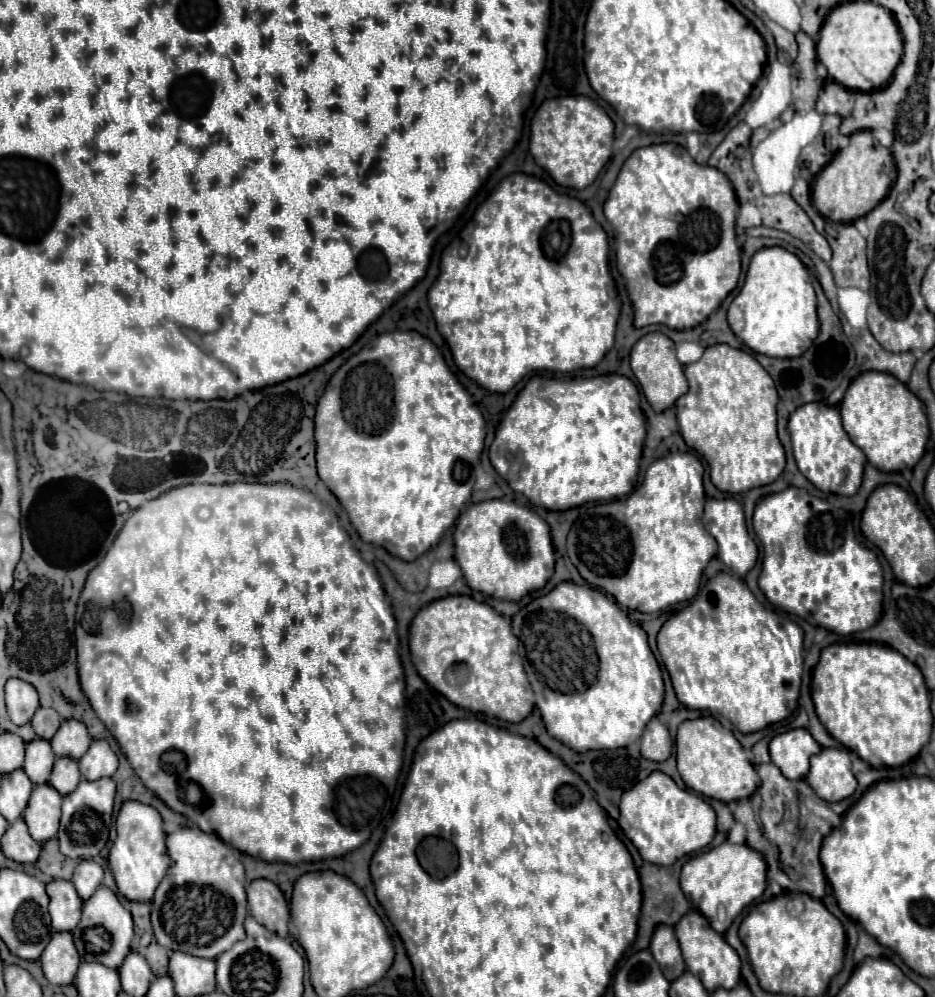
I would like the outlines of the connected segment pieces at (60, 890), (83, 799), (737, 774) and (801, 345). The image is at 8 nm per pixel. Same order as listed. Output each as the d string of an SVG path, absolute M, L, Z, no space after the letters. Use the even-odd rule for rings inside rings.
M52 880L46 884L46 894L50 898L50 918L54 930L74 930L76 922L80 922L82 900L68 880Z
M100 778L100 780L80 780L78 788L64 796L62 802L62 816L60 816L60 830L58 830L58 842L60 852L68 858L96 858L98 852L106 846L108 830L110 830L110 816L112 816L112 804L116 794L116 782L112 778Z
M712 716L684 720L678 726L676 758L678 758L678 772L684 784L708 798L716 798L722 802L742 800L748 798L760 786L760 778L750 758L746 756L742 744L734 738L734 734L726 726L722 726Z
M772 246L758 250L748 266L744 286L728 308L732 332L754 352L772 358L796 358L818 334L816 294L806 266L792 252Z

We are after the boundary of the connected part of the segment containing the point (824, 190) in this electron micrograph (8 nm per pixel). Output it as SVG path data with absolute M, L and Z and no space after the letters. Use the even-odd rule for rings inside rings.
M858 130L850 136L848 146L842 148L812 182L812 204L824 218L836 222L854 222L856 218L868 214L876 202L886 198L894 174L896 168L890 148L874 142L870 130Z

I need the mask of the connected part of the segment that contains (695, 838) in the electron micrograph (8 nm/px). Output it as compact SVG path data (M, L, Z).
M656 770L622 794L618 824L624 836L636 846L642 860L670 866L678 858L712 842L716 834L716 812L706 800L680 790L668 774Z

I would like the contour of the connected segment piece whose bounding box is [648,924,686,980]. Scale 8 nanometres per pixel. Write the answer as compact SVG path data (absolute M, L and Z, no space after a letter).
M658 924L648 950L652 950L652 956L656 958L656 962L660 964L660 968L664 970L664 976L668 980L676 978L676 974L684 972L684 960L680 954L680 944L676 942L674 930L666 924Z

